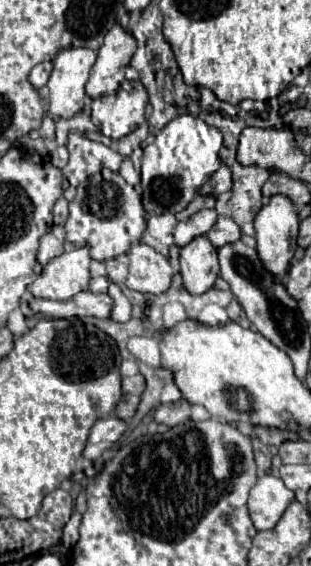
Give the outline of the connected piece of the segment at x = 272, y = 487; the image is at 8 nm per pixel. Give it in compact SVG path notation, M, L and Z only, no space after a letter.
M261 474L247 502L249 516L257 530L271 530L283 516L295 494L273 474Z

